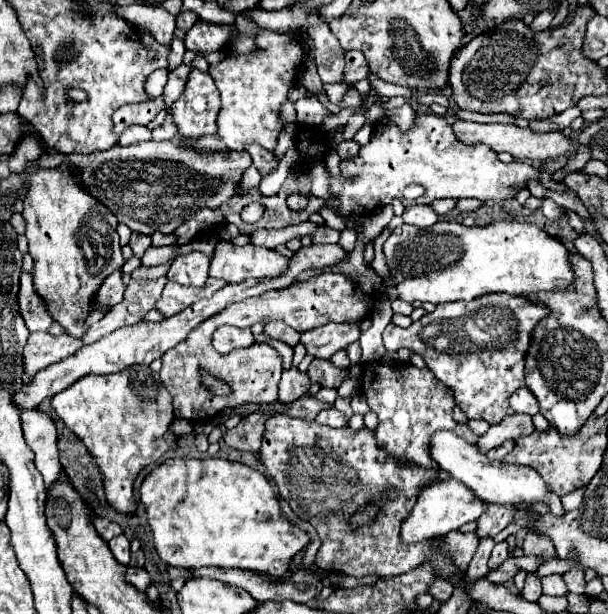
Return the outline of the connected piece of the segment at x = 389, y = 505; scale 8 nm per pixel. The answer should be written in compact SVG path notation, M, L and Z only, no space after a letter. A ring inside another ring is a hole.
M273 414L265 422L259 460L273 476L279 494L289 502L293 512L313 524L319 532L321 548L315 558L319 568L355 578L383 578L409 572L423 562L433 562L441 578L451 578L455 586L461 584L463 572L457 570L449 556L437 548L437 540L419 542L413 546L405 546L399 540L399 524L411 512L419 486L431 482L439 474L417 466L399 468L389 454L377 448L375 434L367 428L355 432L349 426L331 428L301 418ZM389 488L393 490L389 494L391 498L383 504L379 516L367 526L351 532L347 528L347 518L369 498L375 498Z

